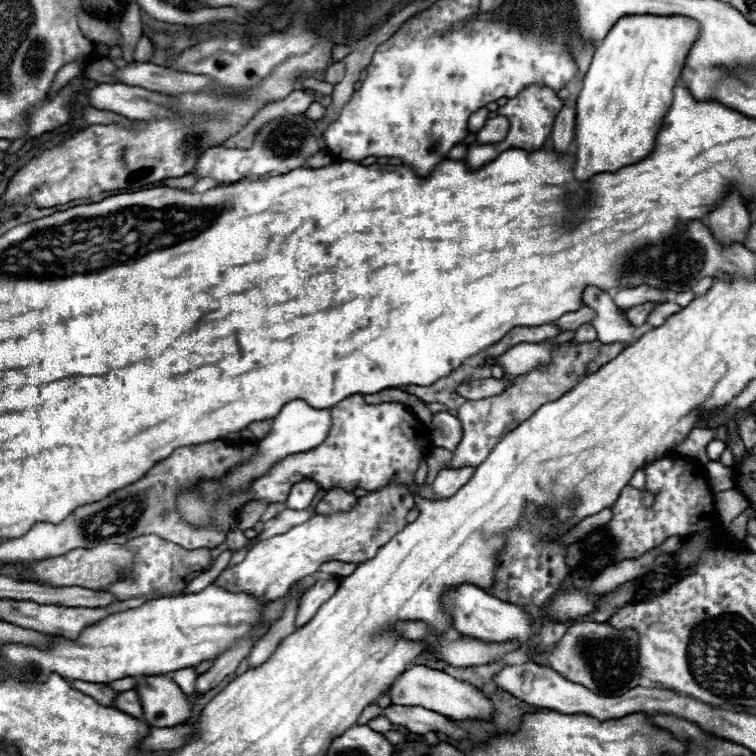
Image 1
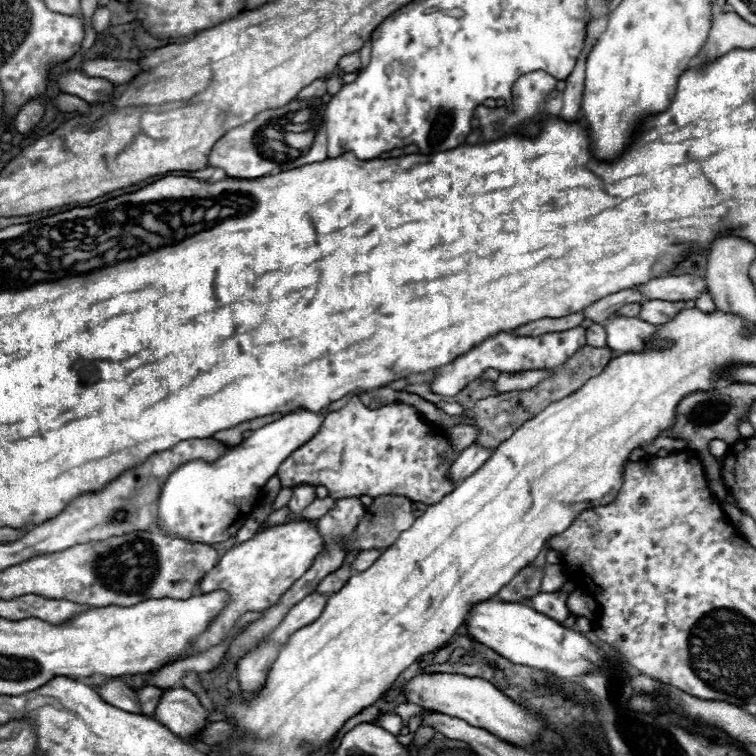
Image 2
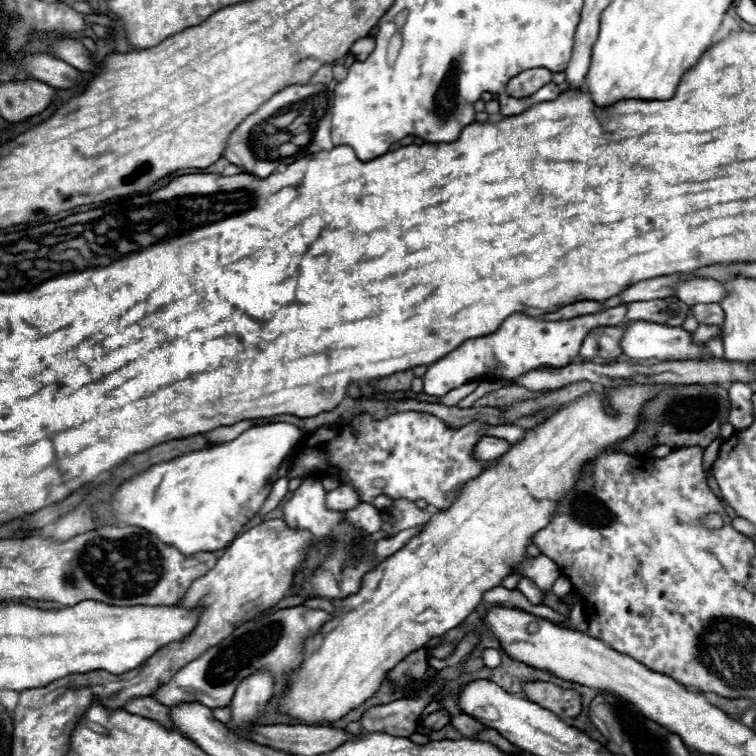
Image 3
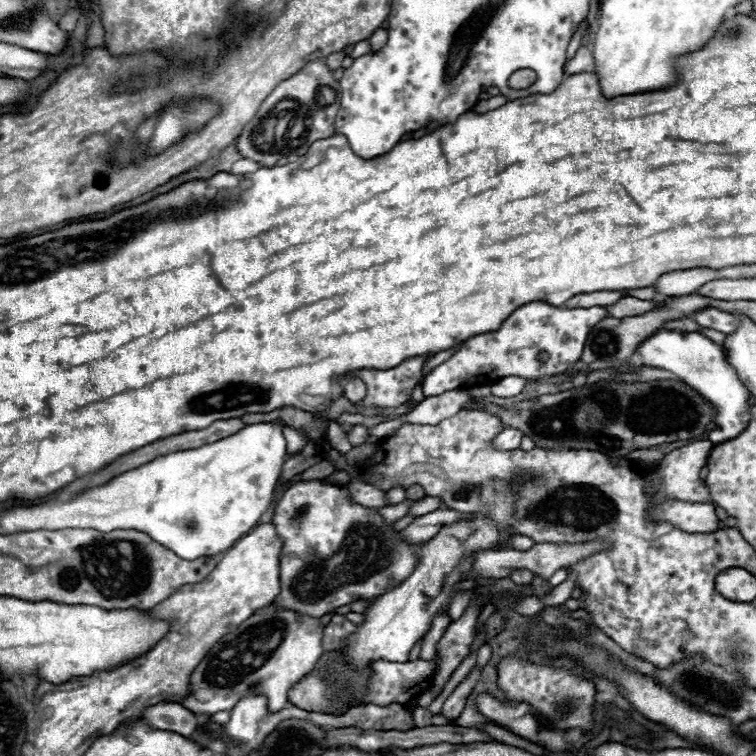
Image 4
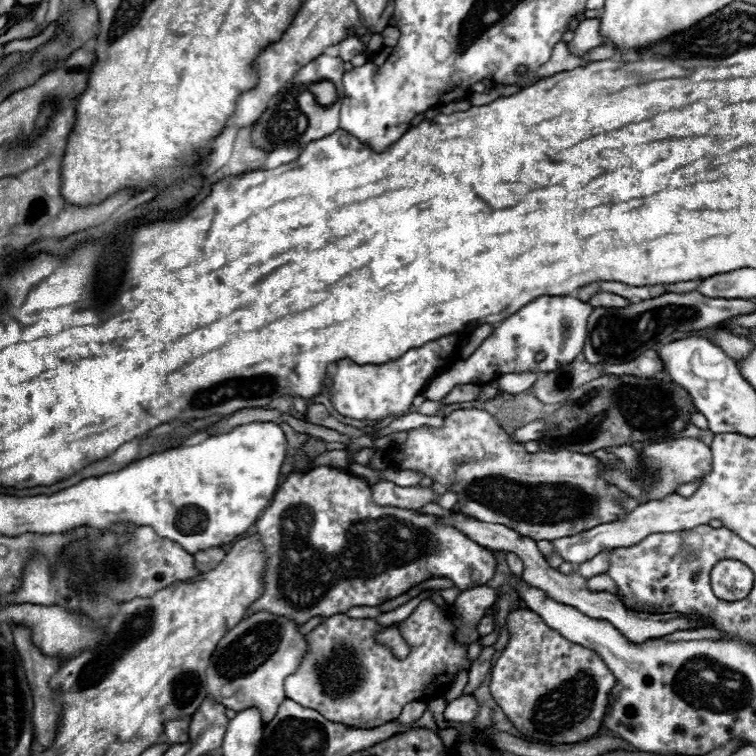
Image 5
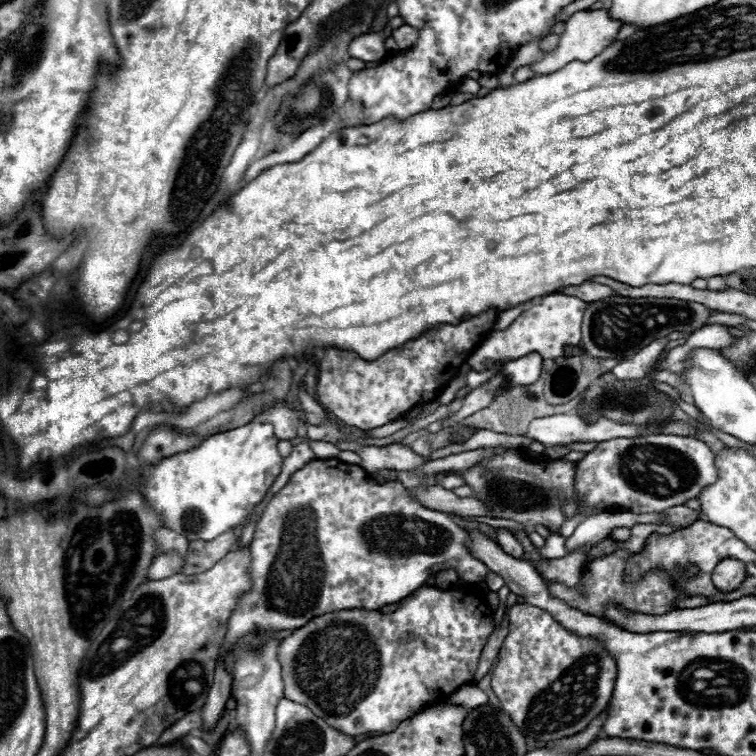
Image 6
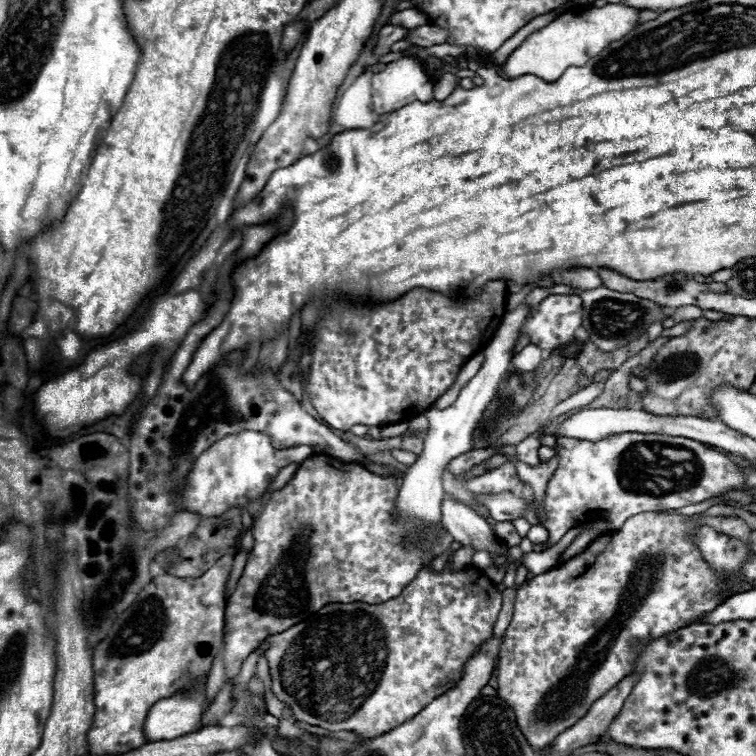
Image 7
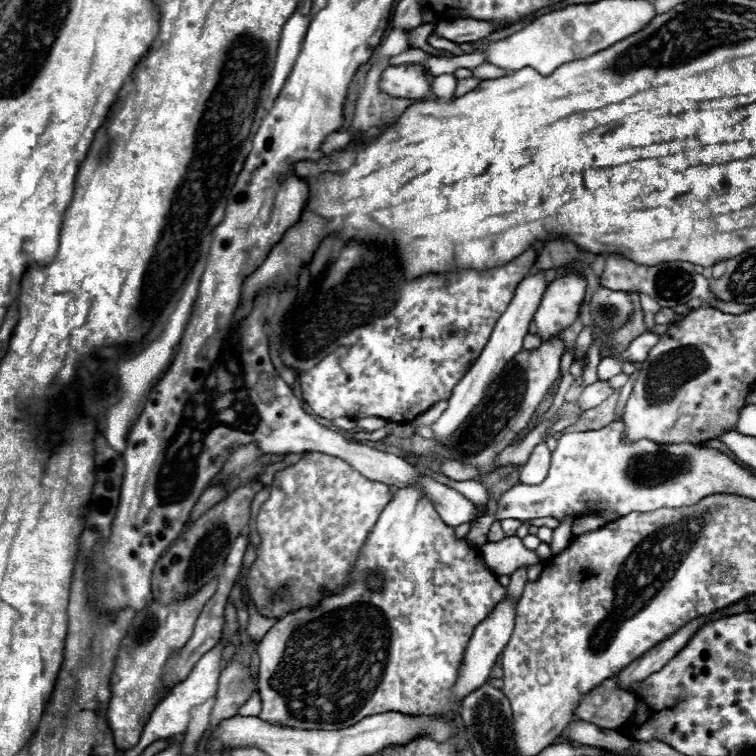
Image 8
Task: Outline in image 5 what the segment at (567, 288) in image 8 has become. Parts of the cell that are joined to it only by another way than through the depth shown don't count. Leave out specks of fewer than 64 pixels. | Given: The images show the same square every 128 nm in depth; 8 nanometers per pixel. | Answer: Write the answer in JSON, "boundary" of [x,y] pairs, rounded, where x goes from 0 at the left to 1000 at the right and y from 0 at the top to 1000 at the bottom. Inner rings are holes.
{"boundary":[[[714,392],[701,402],[690,405],[683,415],[669,421],[651,442],[627,463],[616,476],[603,476],[595,487],[579,492],[574,503],[561,513],[566,529],[585,529],[608,508],[646,508],[661,495],[685,492],[733,492],[743,481],[754,481],[772,458],[775,450],[775,423],[786,407],[767,399],[759,392]],[[720,466],[722,474],[709,479],[709,468]]]}

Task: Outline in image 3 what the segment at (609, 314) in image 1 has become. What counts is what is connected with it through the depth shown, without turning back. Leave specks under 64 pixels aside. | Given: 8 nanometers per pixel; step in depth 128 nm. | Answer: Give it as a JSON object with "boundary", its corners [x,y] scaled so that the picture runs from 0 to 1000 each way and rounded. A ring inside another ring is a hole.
{"boundary":[[[841,423],[828,429],[823,444],[823,468],[836,476],[923,476],[934,460],[913,452],[913,439],[876,431],[868,426]]]}

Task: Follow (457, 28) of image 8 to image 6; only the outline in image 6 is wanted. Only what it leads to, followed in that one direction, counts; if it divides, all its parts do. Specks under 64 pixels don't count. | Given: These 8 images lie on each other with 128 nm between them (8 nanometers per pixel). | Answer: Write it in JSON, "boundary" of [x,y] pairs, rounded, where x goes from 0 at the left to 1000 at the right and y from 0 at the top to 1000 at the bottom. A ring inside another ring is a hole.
{"boundary":[[[537,32],[529,34],[529,37],[524,37],[524,40],[519,40],[519,50],[524,53],[524,58],[526,58],[529,66],[545,61],[550,56],[550,48],[553,48],[553,42],[545,34],[537,34]]]}

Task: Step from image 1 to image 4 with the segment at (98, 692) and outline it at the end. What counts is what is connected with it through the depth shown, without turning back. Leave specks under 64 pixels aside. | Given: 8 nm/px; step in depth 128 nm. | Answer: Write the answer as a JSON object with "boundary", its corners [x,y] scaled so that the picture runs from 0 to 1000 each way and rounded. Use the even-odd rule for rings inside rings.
{"boundary":[[[212,929],[204,931],[198,937],[193,937],[190,942],[193,955],[206,963],[206,966],[222,966],[222,968],[233,968],[238,974],[251,976],[262,960],[259,955],[259,944],[246,939],[243,934],[233,931],[233,929]]]}

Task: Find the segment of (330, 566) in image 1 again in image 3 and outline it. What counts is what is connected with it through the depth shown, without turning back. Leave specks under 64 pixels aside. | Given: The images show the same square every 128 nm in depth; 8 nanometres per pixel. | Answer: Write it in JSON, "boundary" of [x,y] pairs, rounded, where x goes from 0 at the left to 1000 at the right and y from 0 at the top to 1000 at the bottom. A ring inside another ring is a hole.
{"boundary":[[[553,696],[553,698],[540,698],[540,701],[532,701],[529,706],[524,706],[521,712],[508,712],[508,714],[500,714],[497,720],[495,720],[495,738],[500,738],[500,741],[508,741],[508,738],[513,738],[513,735],[519,735],[521,730],[526,730],[548,706],[553,706],[553,701],[556,701],[558,696]]]}

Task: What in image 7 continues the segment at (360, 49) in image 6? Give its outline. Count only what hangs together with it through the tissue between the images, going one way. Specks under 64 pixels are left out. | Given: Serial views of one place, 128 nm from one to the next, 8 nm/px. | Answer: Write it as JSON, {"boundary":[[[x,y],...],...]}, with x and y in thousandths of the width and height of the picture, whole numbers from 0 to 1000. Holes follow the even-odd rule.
{"boundary":[[[508,34],[503,42],[500,42],[500,53],[497,53],[497,61],[495,61],[495,71],[497,74],[508,74],[516,69],[516,61],[526,53],[532,53],[537,45],[537,37],[532,34]]]}

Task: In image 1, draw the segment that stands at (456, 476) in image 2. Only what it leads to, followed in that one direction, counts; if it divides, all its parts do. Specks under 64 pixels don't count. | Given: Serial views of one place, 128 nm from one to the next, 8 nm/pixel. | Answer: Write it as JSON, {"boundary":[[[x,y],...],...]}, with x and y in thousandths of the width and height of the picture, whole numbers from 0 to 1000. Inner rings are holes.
{"boundary":[[[606,619],[606,622],[582,622],[577,635],[571,638],[574,661],[590,661],[601,656],[627,627],[627,619]]]}

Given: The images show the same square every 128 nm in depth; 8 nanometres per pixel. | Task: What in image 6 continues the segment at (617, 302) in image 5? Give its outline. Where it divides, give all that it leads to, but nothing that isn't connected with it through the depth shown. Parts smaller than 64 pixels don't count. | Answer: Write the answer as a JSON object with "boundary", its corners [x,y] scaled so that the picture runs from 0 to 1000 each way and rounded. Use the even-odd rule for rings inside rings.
{"boundary":[[[772,373],[767,378],[751,378],[751,381],[743,381],[741,386],[749,386],[751,392],[765,392],[767,397],[775,397],[778,402],[786,397],[796,397],[802,392],[812,392],[810,381],[802,381],[799,376],[786,376],[786,373]]]}

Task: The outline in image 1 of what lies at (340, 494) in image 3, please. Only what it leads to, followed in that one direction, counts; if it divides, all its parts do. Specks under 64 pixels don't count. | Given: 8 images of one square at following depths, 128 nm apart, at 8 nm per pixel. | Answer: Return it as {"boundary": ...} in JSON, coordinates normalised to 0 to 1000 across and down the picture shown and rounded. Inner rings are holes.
{"boundary":[[[381,672],[381,675],[370,677],[365,685],[360,685],[360,688],[354,688],[354,690],[349,690],[347,704],[336,712],[336,717],[333,717],[331,722],[336,722],[339,717],[347,717],[347,714],[354,714],[357,709],[373,706],[373,704],[384,701],[386,696],[405,690],[405,688],[407,688],[407,685],[413,685],[413,683],[415,683],[415,680],[410,677],[410,672],[402,672],[402,675],[384,675],[384,672]]]}

